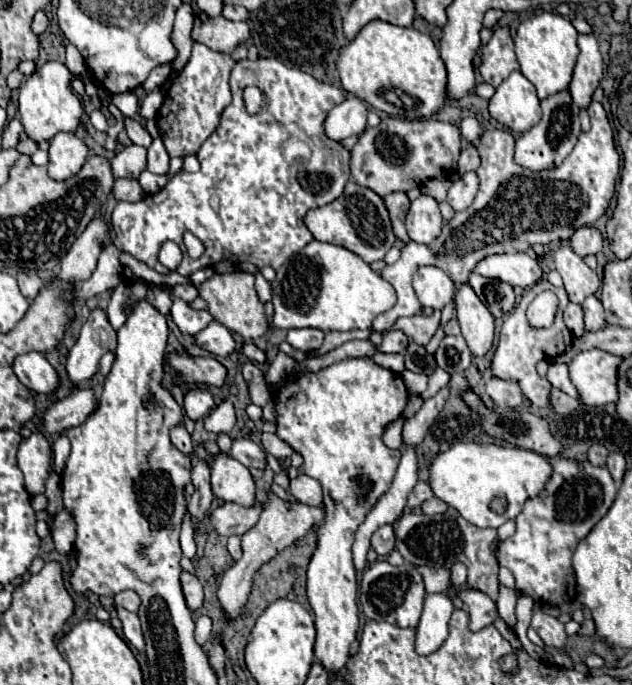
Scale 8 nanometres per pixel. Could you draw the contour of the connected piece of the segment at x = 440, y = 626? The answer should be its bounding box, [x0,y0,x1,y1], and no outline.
[417,593,453,655]

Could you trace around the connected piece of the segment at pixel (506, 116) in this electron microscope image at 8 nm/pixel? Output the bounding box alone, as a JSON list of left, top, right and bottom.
[489,71,541,133]

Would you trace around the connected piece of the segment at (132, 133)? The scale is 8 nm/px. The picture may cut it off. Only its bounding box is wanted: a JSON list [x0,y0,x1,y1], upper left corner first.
[123,117,151,147]

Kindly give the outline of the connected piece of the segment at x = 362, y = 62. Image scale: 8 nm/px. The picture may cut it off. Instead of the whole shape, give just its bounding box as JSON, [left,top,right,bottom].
[337,19,447,117]

